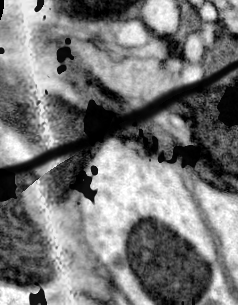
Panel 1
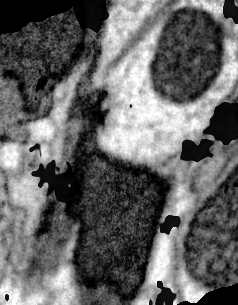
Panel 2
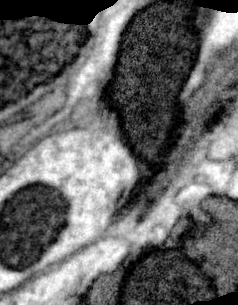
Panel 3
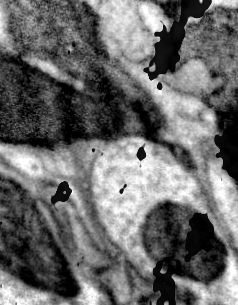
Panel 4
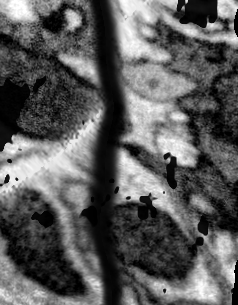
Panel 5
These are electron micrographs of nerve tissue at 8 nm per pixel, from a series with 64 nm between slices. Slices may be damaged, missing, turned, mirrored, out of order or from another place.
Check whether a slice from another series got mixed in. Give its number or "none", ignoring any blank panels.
none

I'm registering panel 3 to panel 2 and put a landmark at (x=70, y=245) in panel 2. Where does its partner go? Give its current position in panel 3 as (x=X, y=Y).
(x=191, y=79)

